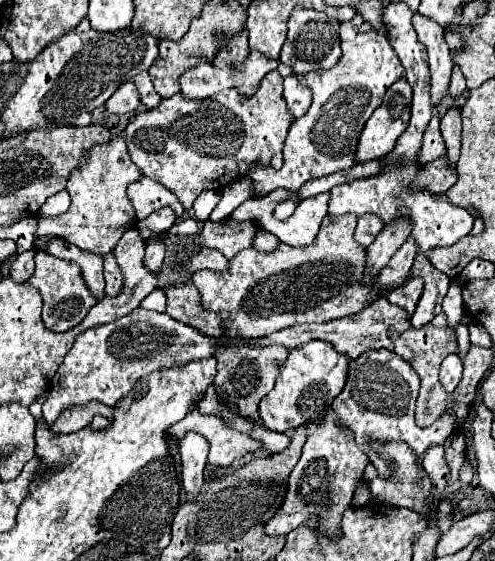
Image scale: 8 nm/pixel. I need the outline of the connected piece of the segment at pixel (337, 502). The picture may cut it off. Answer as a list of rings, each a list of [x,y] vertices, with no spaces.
[[[328,413],[314,433],[306,439],[306,445],[302,449],[302,457],[294,471],[290,473],[288,481],[288,493],[278,509],[278,513],[266,523],[268,535],[286,535],[298,525],[302,525],[312,513],[320,515],[320,527],[328,537],[336,539],[342,521],[342,513],[348,509],[350,497],[354,493],[354,485],[362,479],[362,473],[368,465],[368,457],[362,453],[354,441],[354,433],[350,429],[342,429],[338,421],[334,421],[334,413]]]

